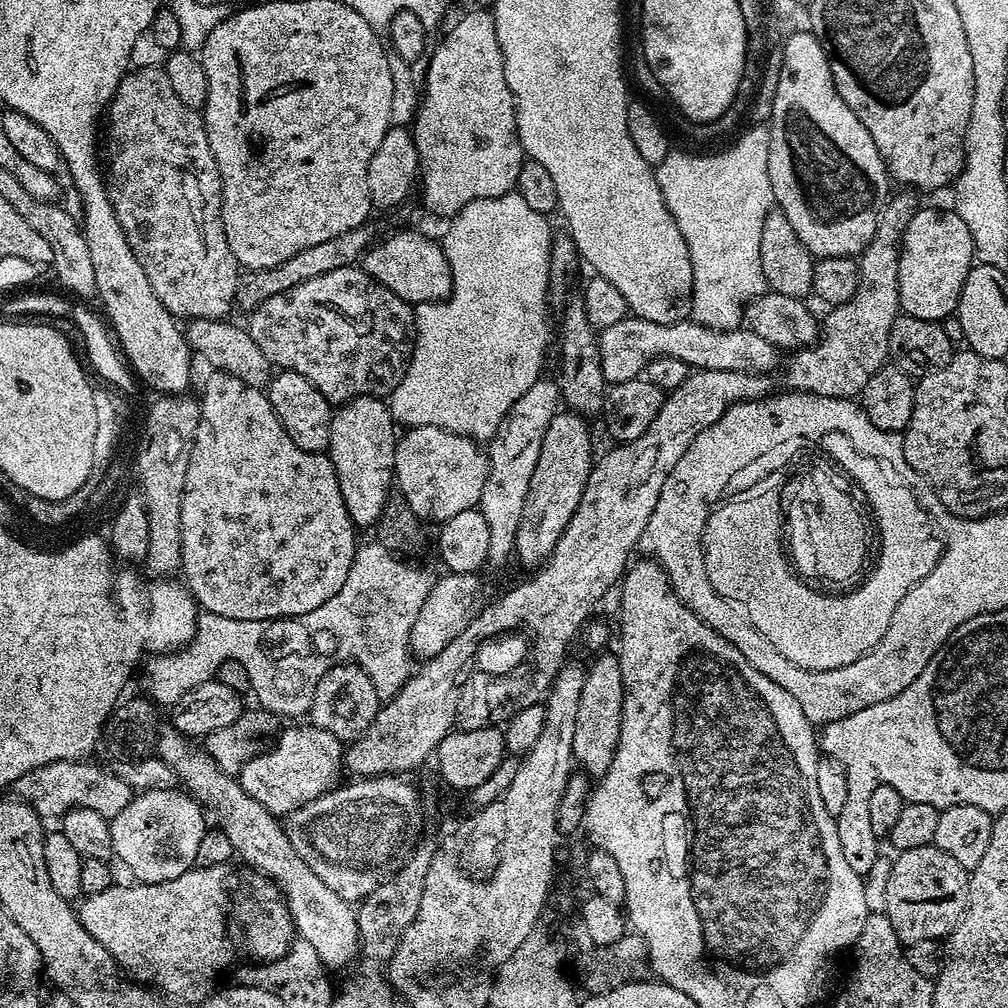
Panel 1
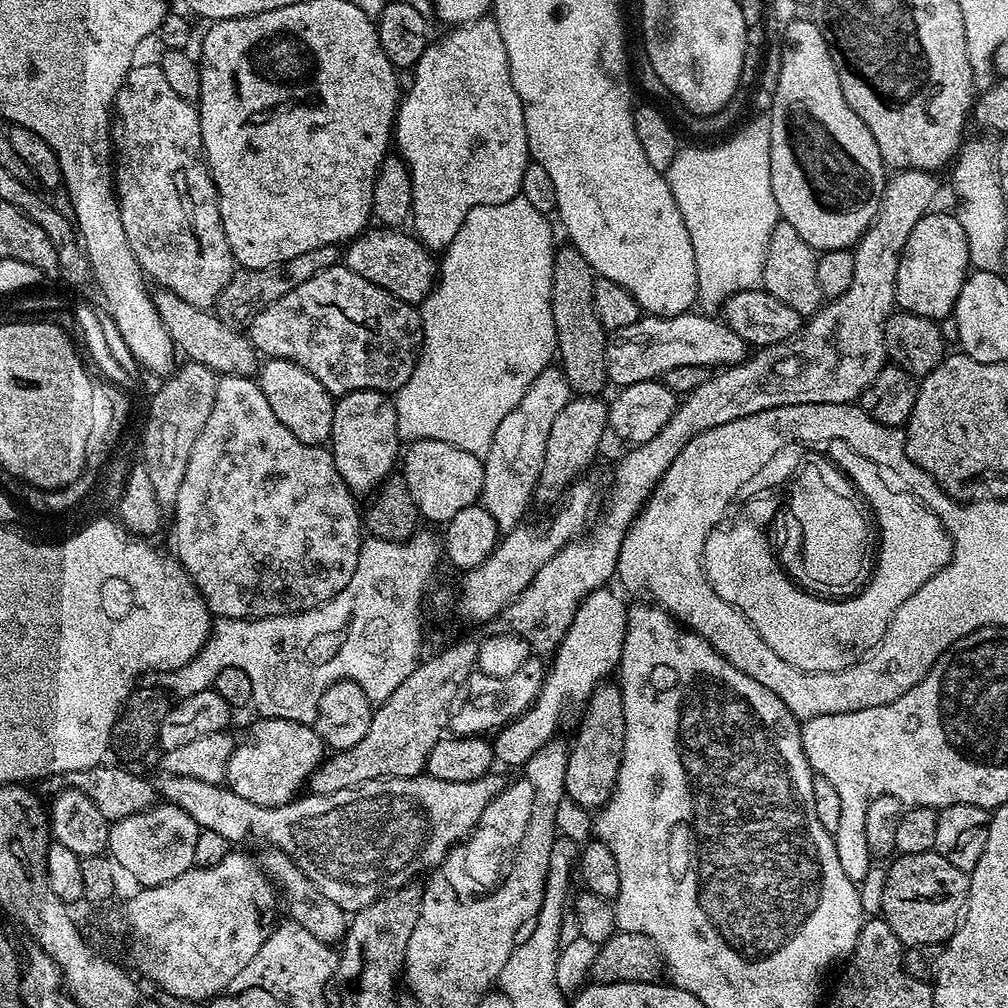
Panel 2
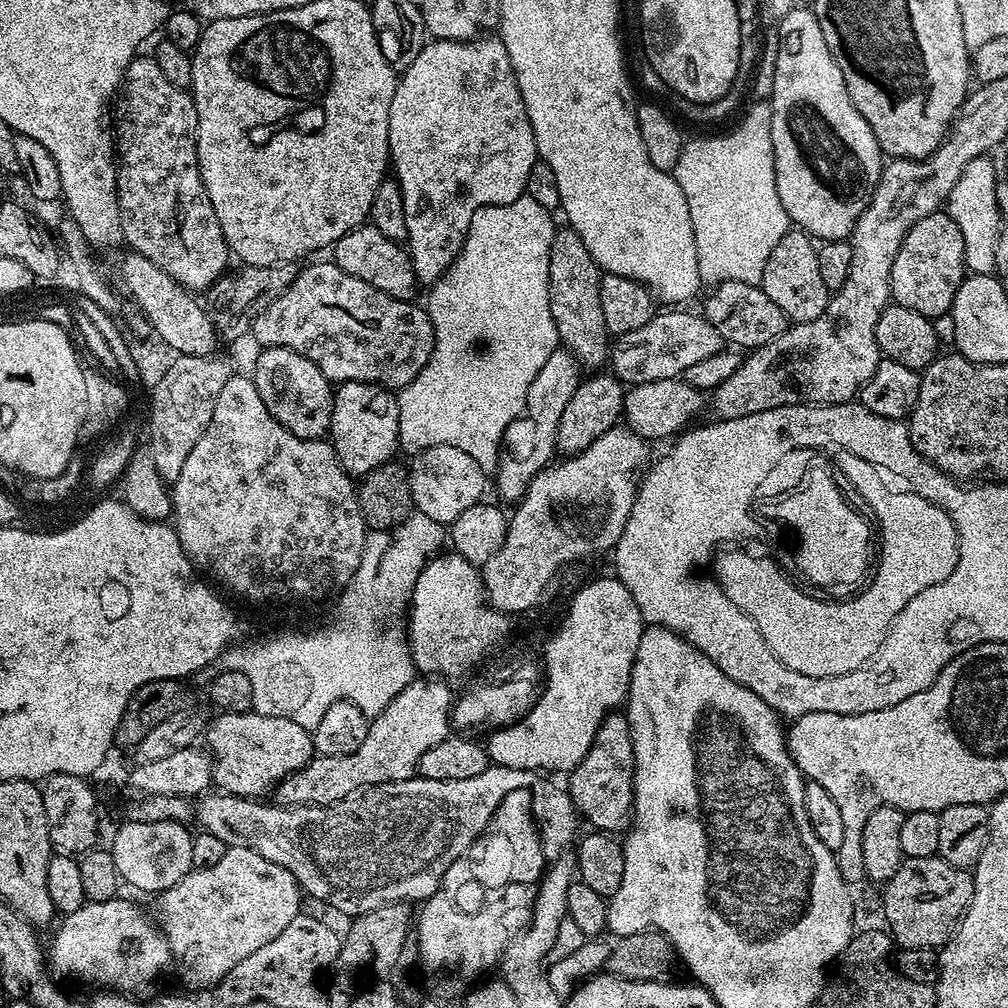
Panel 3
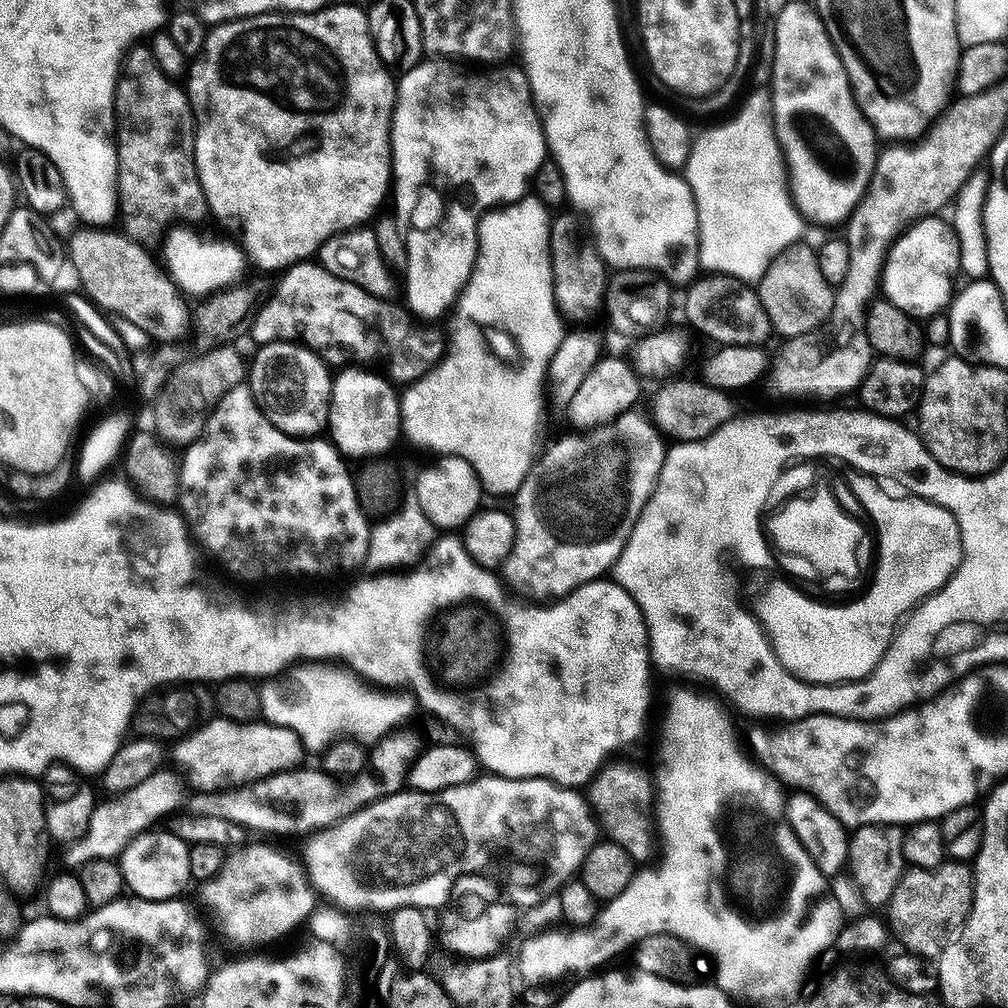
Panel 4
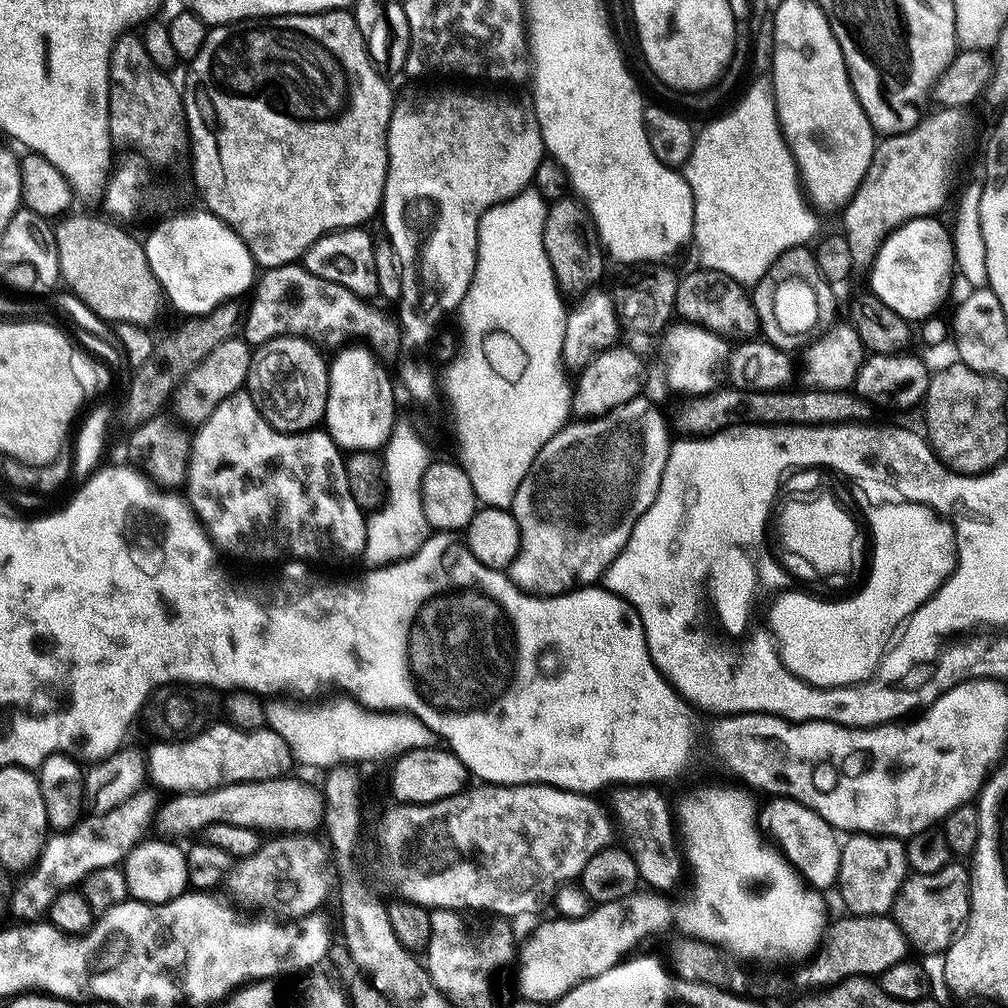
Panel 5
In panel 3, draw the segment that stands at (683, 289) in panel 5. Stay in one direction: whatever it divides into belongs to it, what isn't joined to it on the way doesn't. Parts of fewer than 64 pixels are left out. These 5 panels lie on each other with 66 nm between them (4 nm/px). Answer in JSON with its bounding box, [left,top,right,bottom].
[702,280,786,350]

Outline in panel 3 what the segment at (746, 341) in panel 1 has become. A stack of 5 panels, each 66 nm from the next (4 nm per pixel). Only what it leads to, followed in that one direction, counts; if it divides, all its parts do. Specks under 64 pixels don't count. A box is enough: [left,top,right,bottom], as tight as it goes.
[610,310,726,386]

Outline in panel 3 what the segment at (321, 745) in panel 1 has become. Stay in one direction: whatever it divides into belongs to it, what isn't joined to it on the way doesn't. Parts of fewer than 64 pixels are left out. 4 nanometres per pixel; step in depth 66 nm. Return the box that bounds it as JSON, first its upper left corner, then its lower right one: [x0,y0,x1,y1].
[206,710,314,797]

